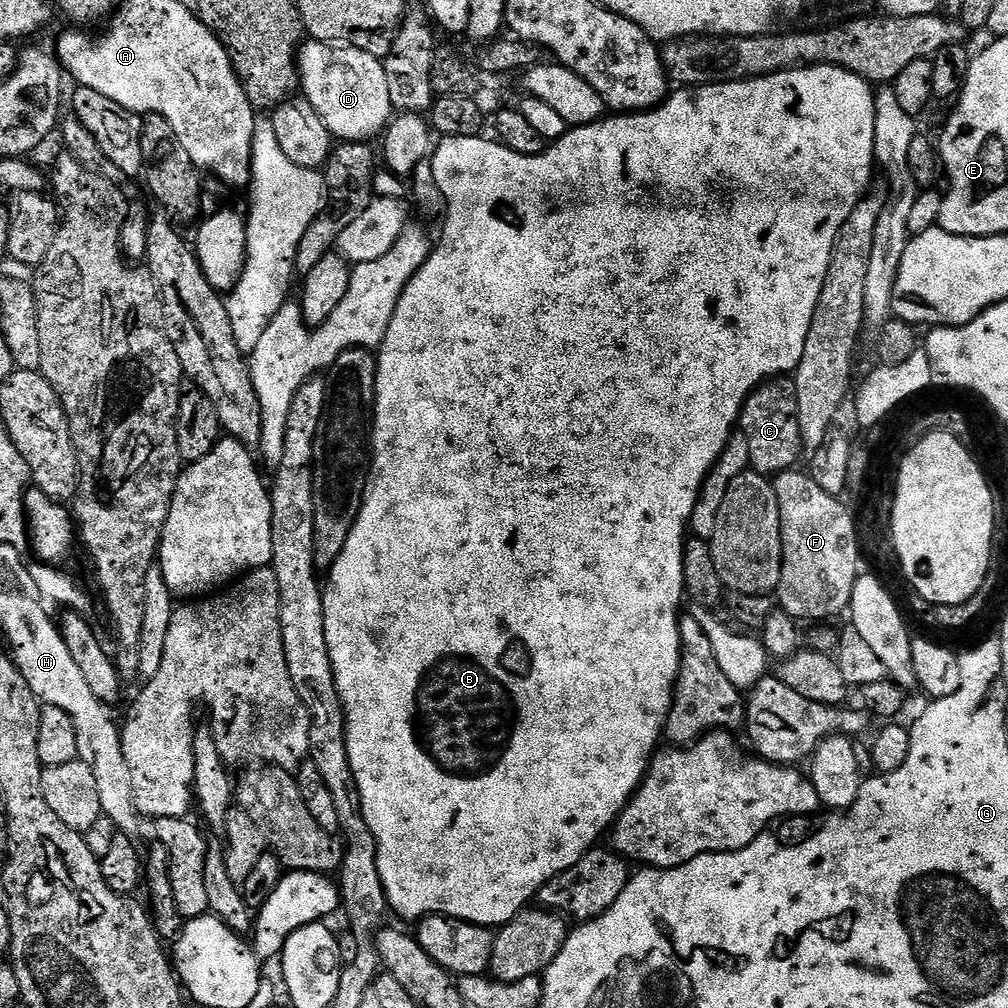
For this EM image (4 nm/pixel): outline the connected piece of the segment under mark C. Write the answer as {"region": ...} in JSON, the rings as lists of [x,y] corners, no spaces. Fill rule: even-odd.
{"region":[[[769,378],[749,394],[740,412],[739,431],[750,446],[750,468],[760,476],[776,477],[779,472],[795,469],[803,450],[798,428],[797,391],[792,378]]]}

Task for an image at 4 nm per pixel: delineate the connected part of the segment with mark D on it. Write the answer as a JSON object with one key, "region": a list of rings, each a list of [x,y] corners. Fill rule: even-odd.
{"region":[[[309,39],[298,53],[298,84],[304,99],[318,110],[318,118],[337,141],[371,141],[371,136],[379,137],[393,119],[383,59],[366,54],[366,50]]]}

